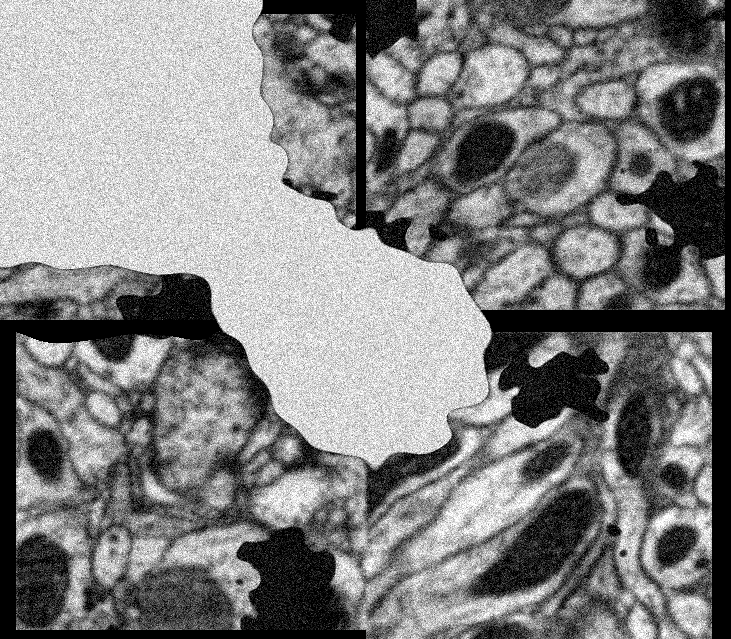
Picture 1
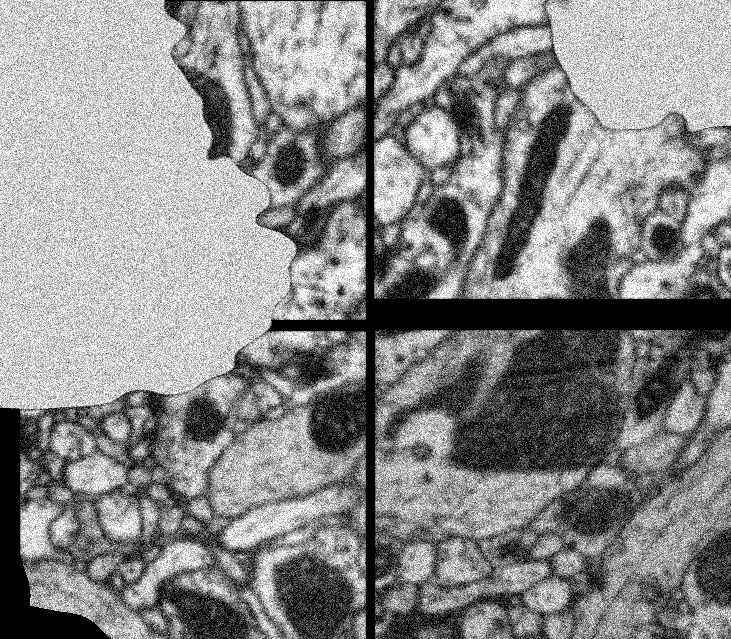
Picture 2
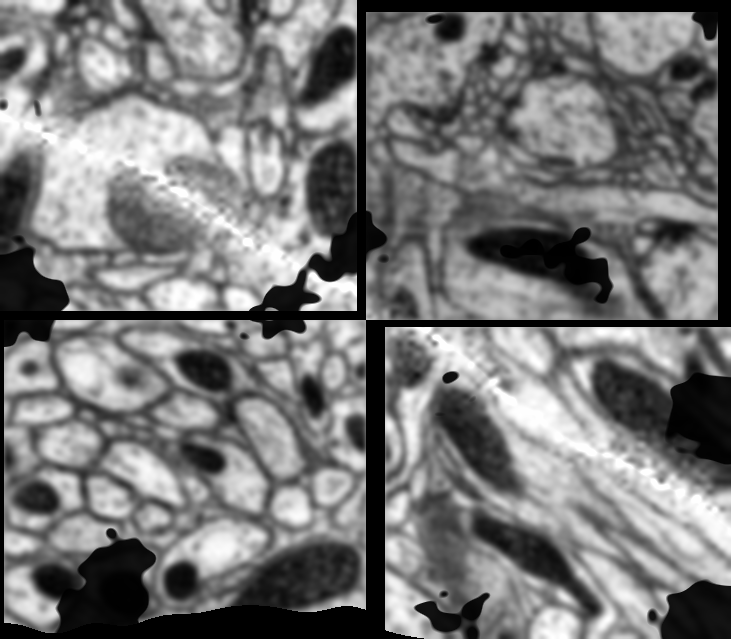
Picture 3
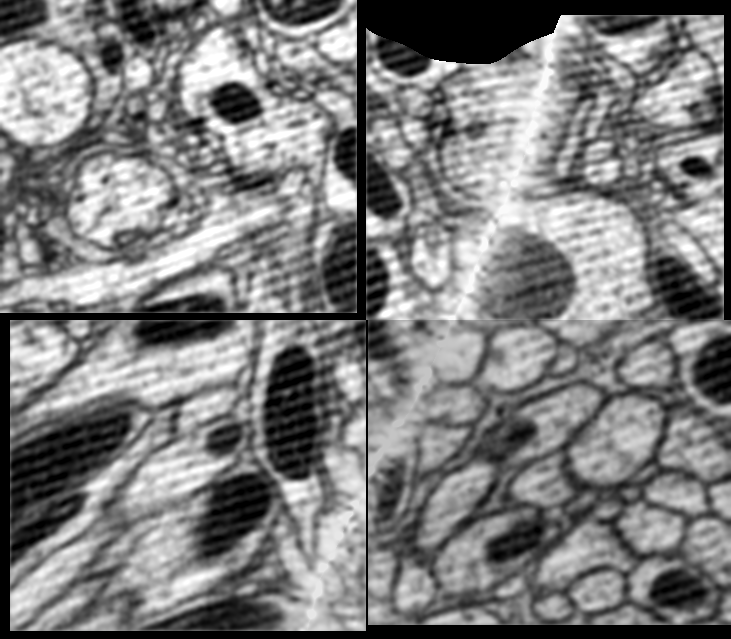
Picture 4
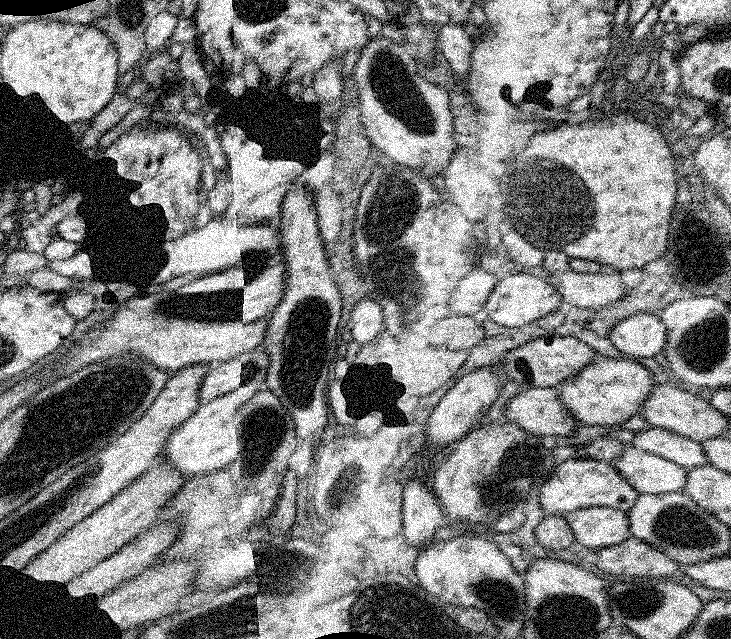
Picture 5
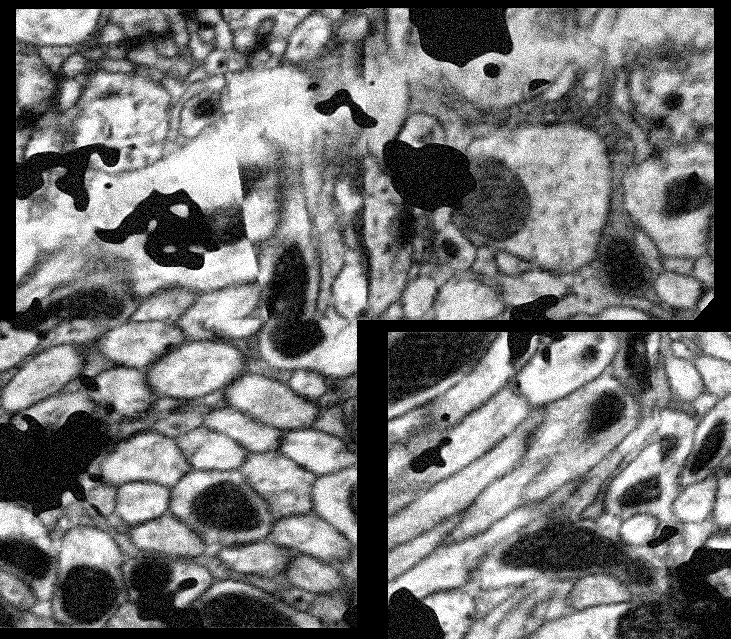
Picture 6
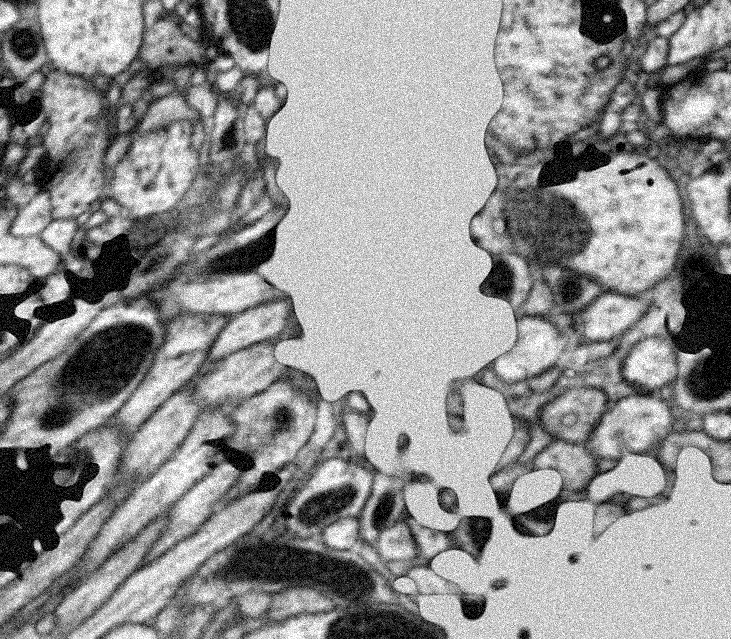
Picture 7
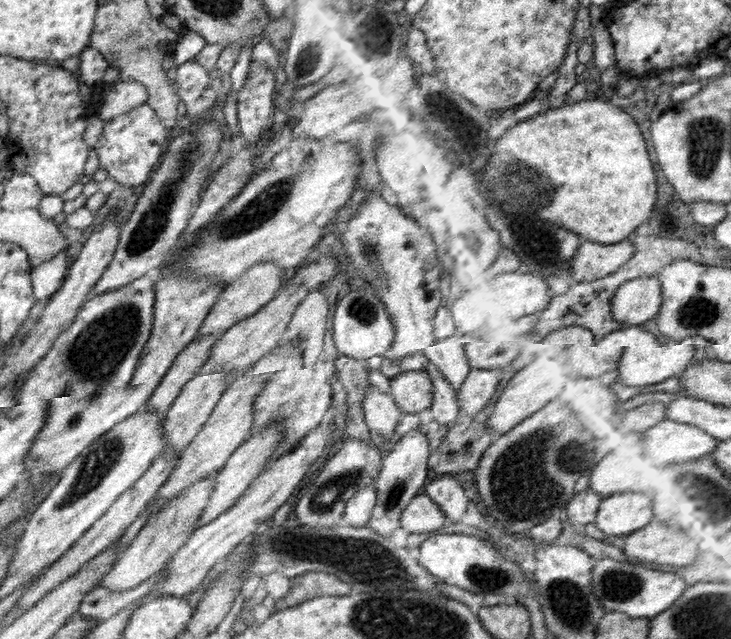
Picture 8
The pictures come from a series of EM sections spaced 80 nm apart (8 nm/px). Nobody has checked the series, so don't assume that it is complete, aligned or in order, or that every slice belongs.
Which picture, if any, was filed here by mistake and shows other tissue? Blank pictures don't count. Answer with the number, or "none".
2

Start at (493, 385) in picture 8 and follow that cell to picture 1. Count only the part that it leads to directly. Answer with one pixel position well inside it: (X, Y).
(420, 147)

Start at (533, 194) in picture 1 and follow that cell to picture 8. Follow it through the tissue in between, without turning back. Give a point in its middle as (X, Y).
(658, 353)

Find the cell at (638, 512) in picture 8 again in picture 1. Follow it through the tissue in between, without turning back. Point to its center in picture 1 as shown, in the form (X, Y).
(557, 299)

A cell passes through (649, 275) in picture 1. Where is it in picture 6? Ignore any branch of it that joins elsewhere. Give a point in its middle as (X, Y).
(286, 486)

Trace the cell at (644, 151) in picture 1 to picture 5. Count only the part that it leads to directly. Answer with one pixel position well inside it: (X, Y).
(674, 410)

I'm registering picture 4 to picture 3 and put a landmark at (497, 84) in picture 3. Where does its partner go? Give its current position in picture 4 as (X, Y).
(187, 156)

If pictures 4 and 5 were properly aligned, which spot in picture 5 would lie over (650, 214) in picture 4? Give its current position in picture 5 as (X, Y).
(677, 145)

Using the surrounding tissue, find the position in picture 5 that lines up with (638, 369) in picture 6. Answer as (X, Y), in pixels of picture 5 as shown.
(299, 375)

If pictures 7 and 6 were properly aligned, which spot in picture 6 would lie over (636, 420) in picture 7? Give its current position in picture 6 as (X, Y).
(220, 364)

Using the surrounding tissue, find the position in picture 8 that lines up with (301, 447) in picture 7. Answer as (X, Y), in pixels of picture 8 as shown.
(311, 430)

